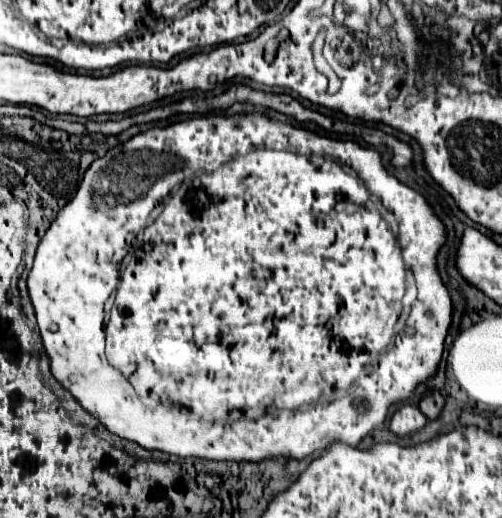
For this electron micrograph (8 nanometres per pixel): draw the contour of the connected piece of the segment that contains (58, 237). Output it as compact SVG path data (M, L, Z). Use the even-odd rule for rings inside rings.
M255 111L248 114L237 114L232 118L224 118L224 116L192 118L192 120L184 120L184 122L178 122L174 126L168 126L168 128L148 130L148 132L138 134L138 136L130 138L128 142L108 150L104 158L96 160L92 164L92 168L88 168L84 180L80 182L78 192L58 212L58 218L52 222L50 230L46 232L46 236L42 238L42 242L38 246L34 266L32 266L30 276L28 276L28 290L30 290L34 310L36 310L44 348L46 348L46 354L50 356L52 374L110 432L118 434L120 438L138 442L146 450L160 450L160 452L176 454L176 456L184 456L184 458L196 456L196 458L206 458L206 460L260 462L260 460L272 458L272 456L292 456L296 460L302 460L304 456L308 456L316 450L328 448L332 444L332 440L356 446L366 434L370 434L374 428L378 428L384 422L386 412L396 402L406 400L420 382L428 380L436 372L438 362L442 358L444 338L446 338L446 332L448 332L448 326L452 320L452 306L450 306L452 302L450 302L448 290L444 288L444 284L436 272L436 266L434 266L436 260L434 258L436 258L438 248L446 240L446 232L444 232L442 222L434 216L434 212L426 204L426 200L418 192L414 192L412 188L400 184L392 174L384 170L381 161L382 155L378 151L373 151L375 150L374 147L361 146L351 140L335 140L303 127L293 126L293 130L291 130L292 126L288 121L264 120L260 123L260 120L266 116L268 115ZM346 166L358 174L360 184L356 180L356 174L350 172ZM368 192L374 194L380 200L380 204L388 212L394 214L394 218L400 226L398 228L398 240L394 238L394 234L390 232L386 222L378 216ZM156 206L162 206L164 212L158 216L158 220L152 226L146 226L146 220L150 218L150 214ZM398 210L406 210L404 212L406 216L400 214ZM140 232L142 232L142 248L144 250L140 254L136 252L134 262L128 260L126 270L121 272L122 262L128 256L128 252L130 252L130 248L136 242ZM404 264L412 270L412 276L414 276L414 282L418 288L418 298L412 304L412 312L406 320L406 328L402 332L402 338L396 338L390 344L390 338L394 334L394 322L400 314L400 300L404 296L404 272L406 272ZM114 292L116 292L116 300L114 300L114 308L112 308L110 322L108 322L108 334L104 336L104 318L106 318L104 304L110 300L110 296ZM356 376L358 376L356 386L352 386L352 382L340 382L340 384L346 384L346 388L338 388L340 392L336 396L332 396L334 378L356 378ZM134 390L144 398L150 396L150 398L160 400L160 402L154 402L154 400L146 402Z

